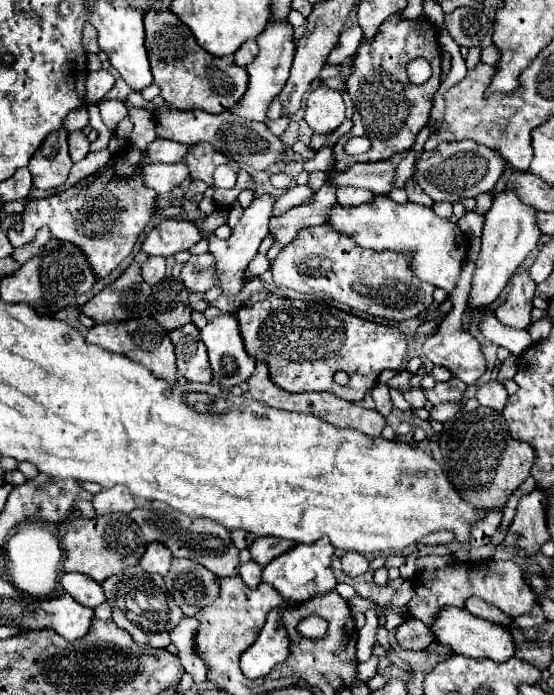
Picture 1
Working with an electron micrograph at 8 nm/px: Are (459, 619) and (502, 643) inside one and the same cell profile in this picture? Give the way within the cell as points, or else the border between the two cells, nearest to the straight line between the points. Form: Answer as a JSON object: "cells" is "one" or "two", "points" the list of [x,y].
{"cells":"one","points":[[481,629]]}

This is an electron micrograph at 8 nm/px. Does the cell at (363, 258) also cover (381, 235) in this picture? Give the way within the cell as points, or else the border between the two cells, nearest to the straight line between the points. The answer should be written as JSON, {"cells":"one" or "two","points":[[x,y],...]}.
{"cells":"two","points":[[336,229],[342,230],[343,233],[352,237],[365,249],[372,249],[378,252],[400,253],[402,256],[407,256],[408,266]]}

